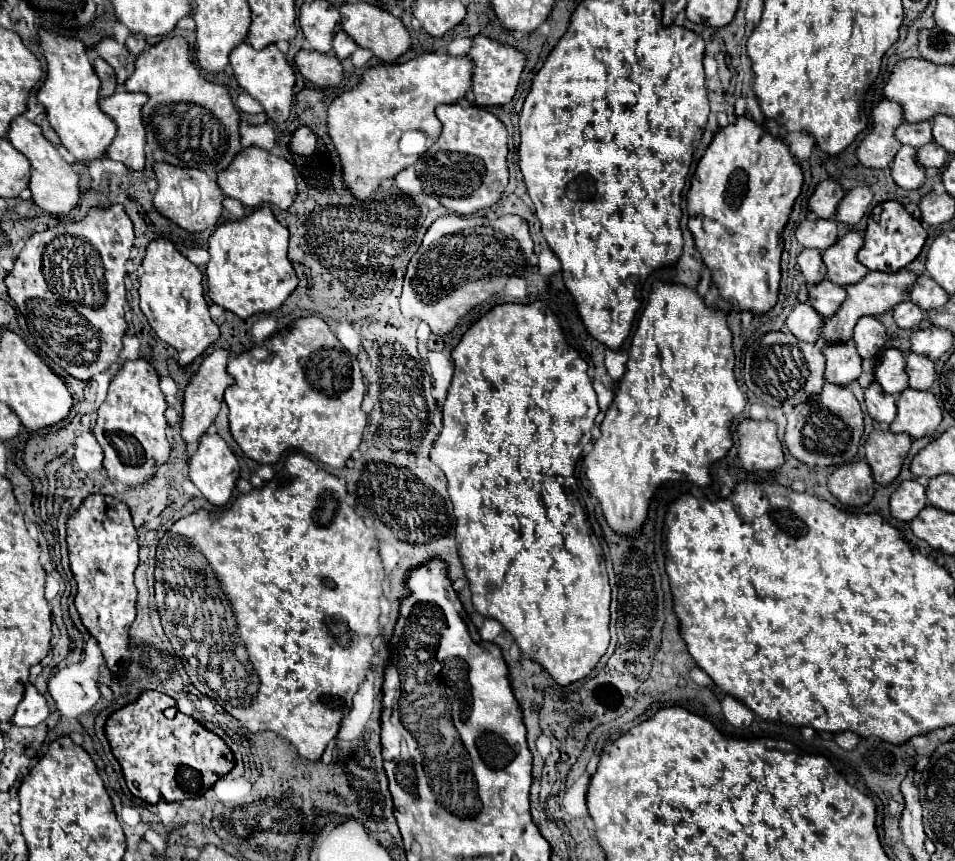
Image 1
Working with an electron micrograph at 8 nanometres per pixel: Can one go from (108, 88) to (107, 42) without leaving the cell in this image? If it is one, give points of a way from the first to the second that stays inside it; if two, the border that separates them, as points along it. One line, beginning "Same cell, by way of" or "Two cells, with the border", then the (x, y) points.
Two cells, with the border (99, 56), (104, 61), (106, 61), (106, 63), (108, 63), (108, 65), (110, 65), (112, 69), (114, 69), (119, 89)

